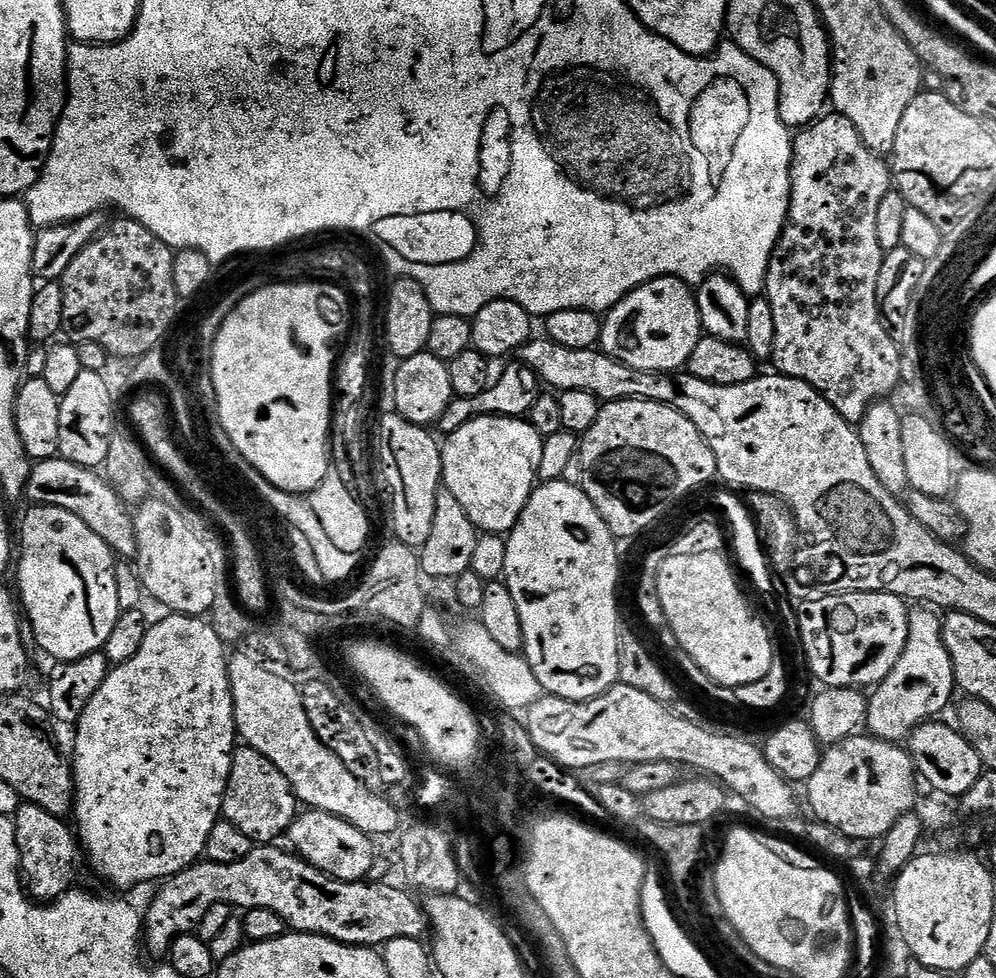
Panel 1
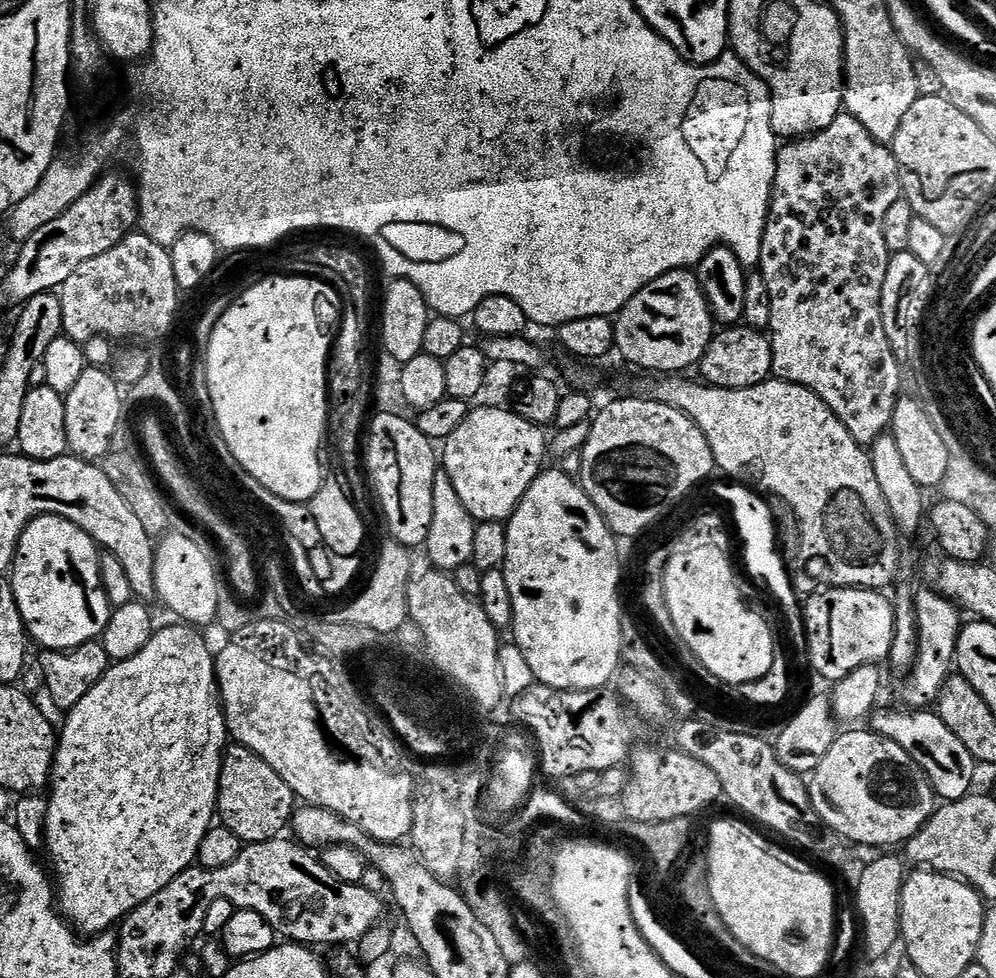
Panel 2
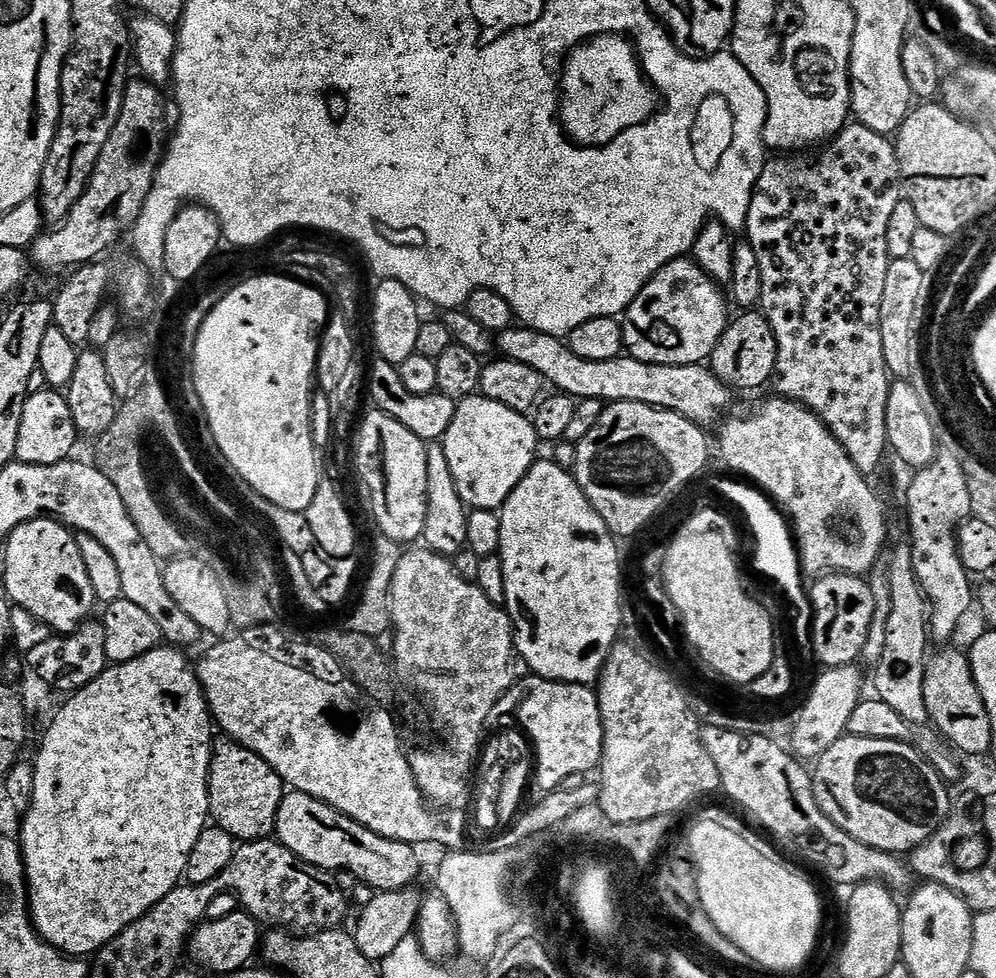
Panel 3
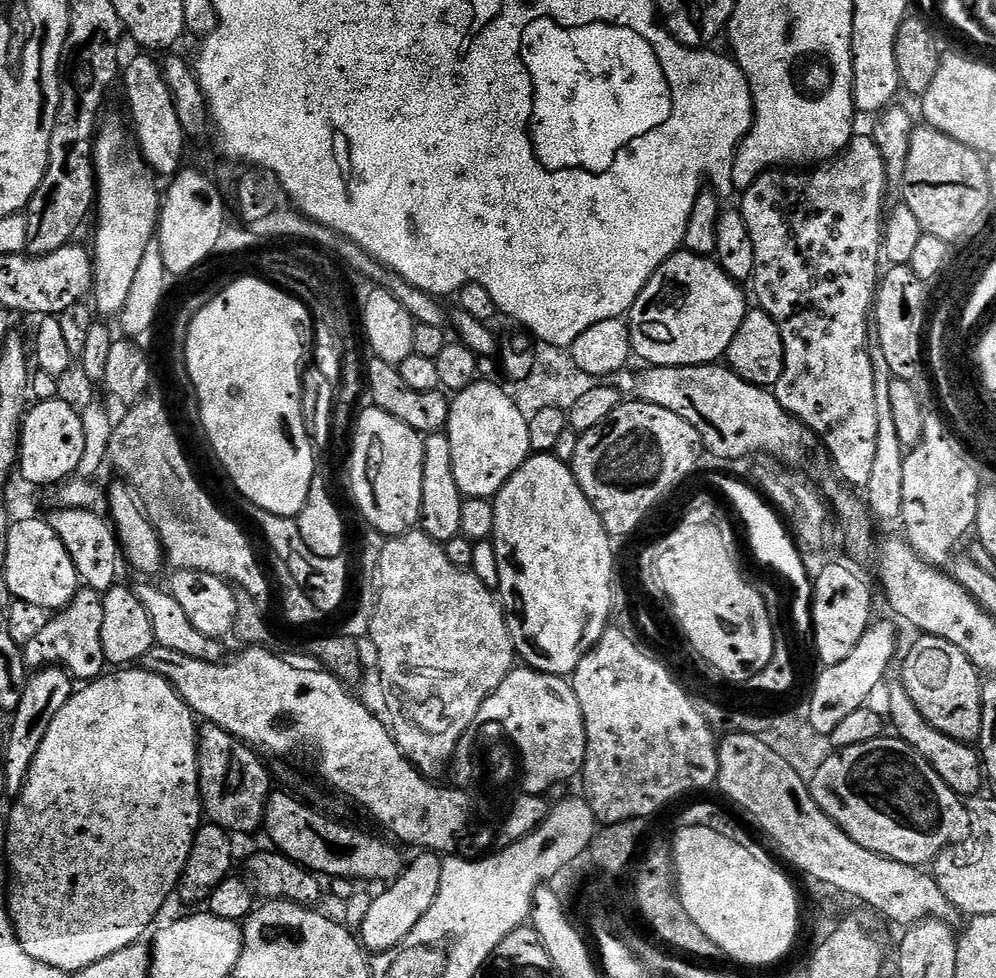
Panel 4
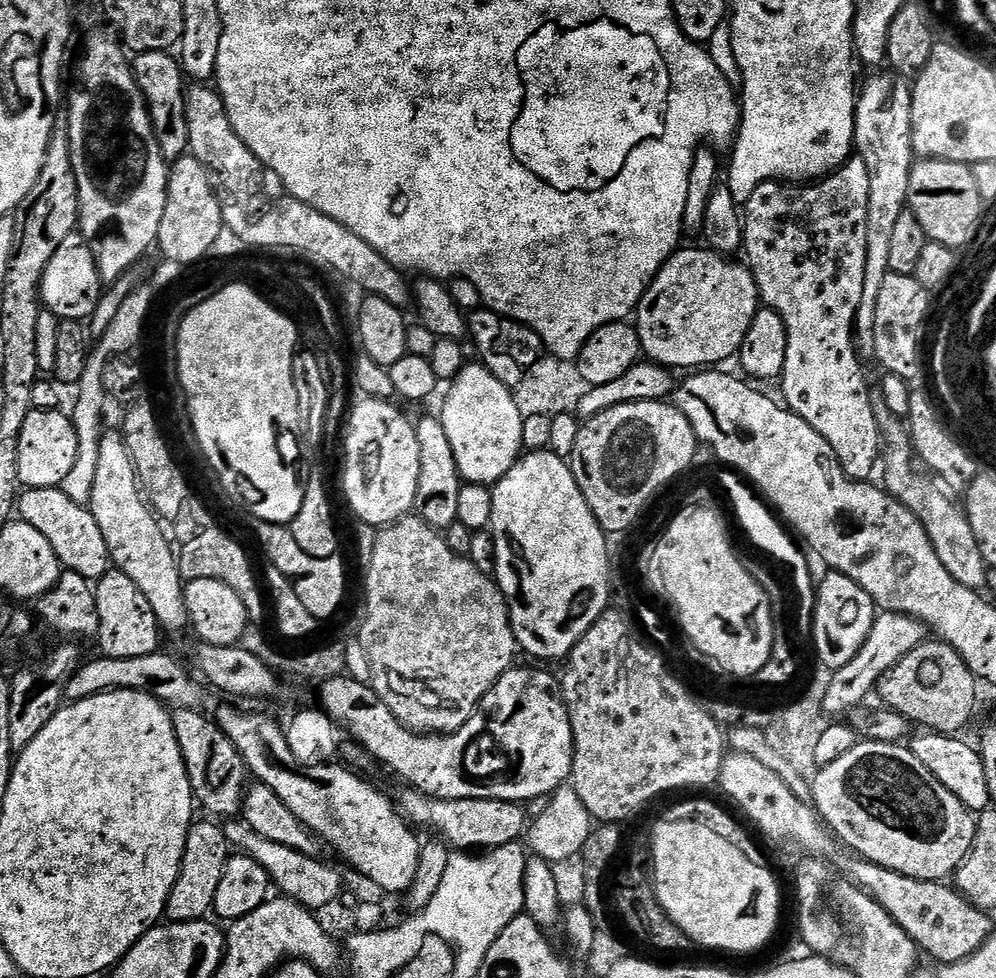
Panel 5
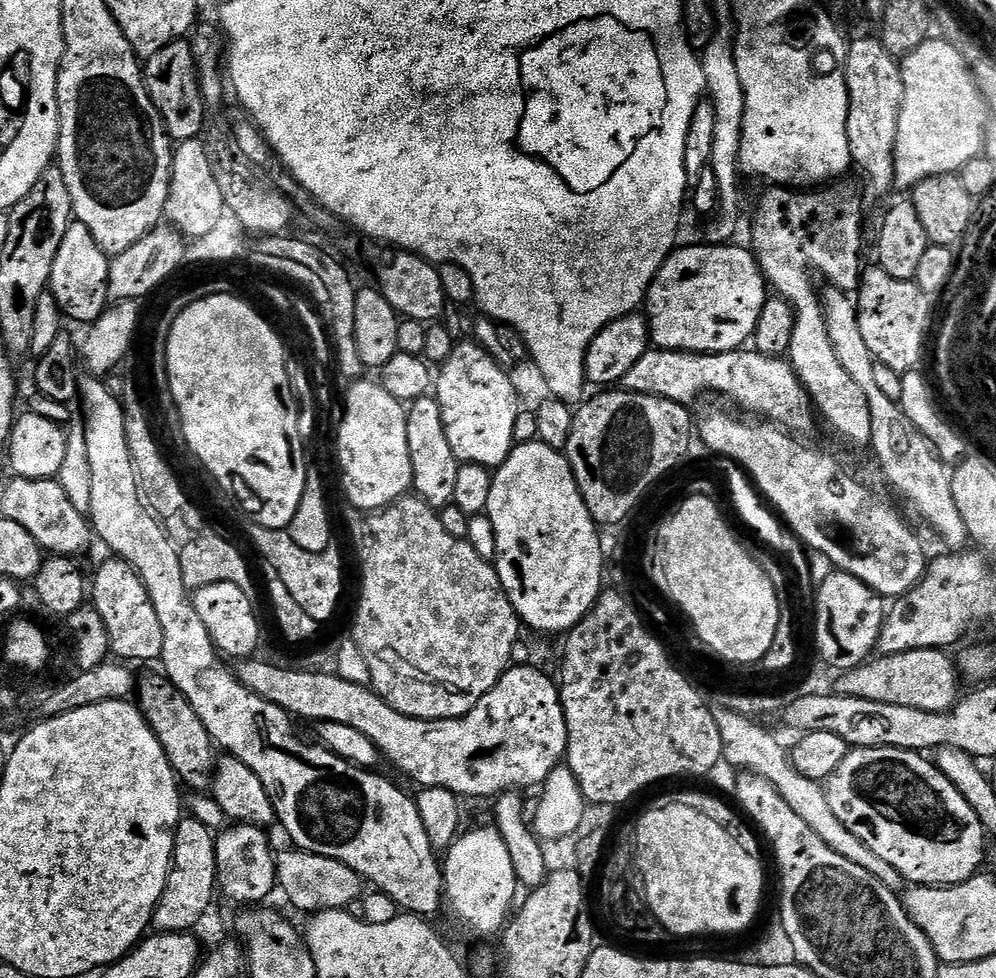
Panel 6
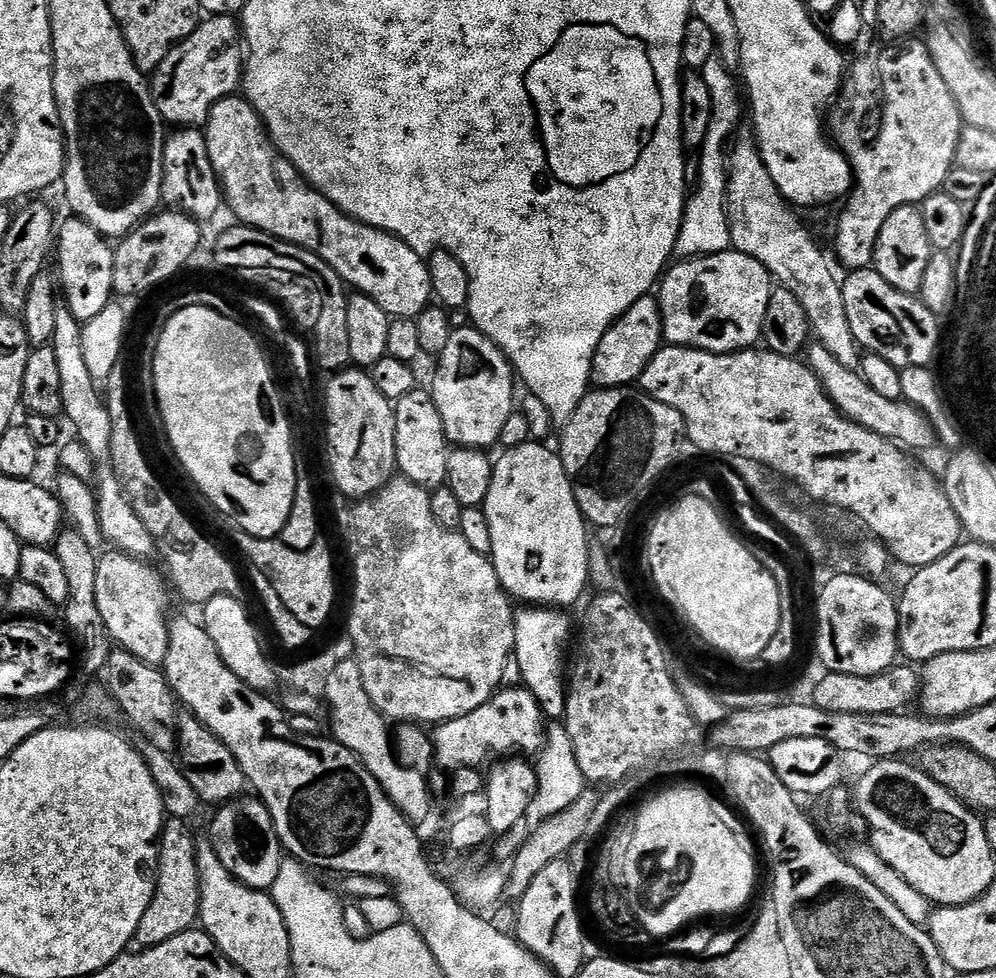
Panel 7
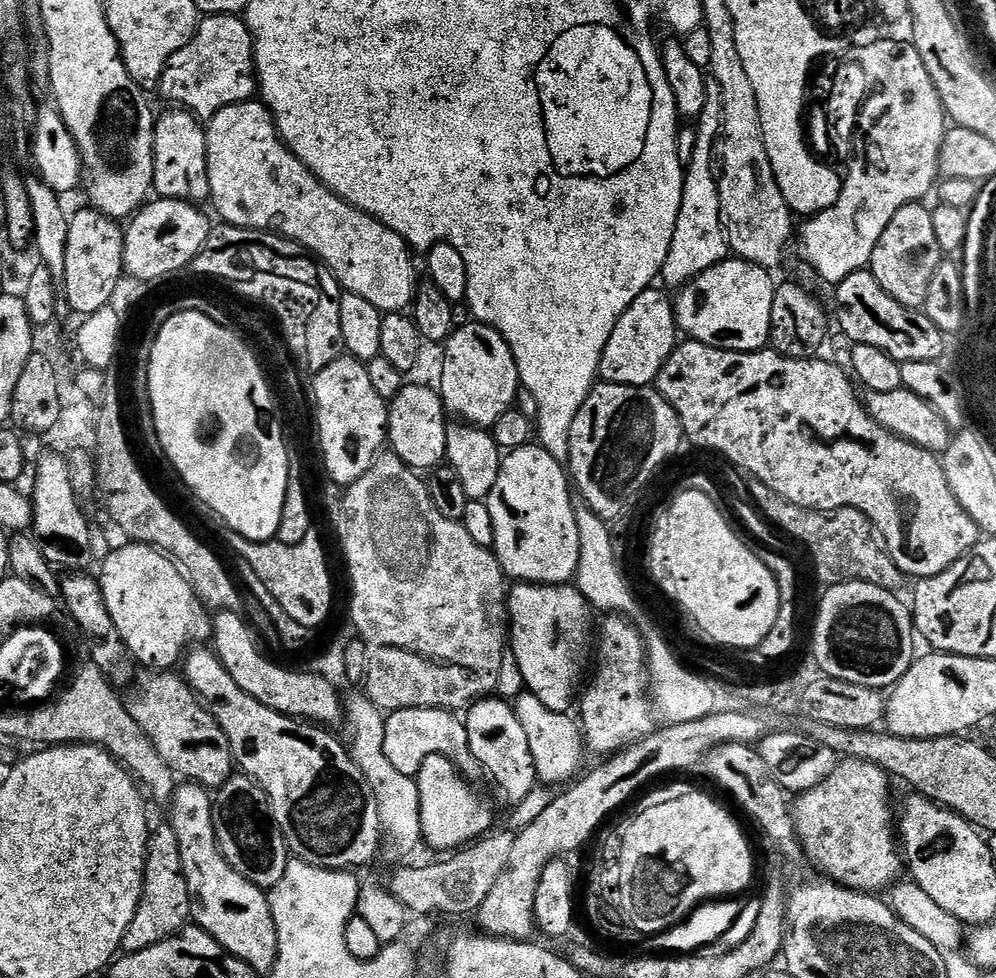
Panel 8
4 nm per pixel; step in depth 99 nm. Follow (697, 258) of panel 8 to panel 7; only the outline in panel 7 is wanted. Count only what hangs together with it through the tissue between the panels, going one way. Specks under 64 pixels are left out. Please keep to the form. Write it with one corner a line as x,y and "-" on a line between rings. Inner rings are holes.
718,56
712,57
700,69
703,81
710,89
712,116
703,146
699,151
698,182
693,194
687,197
683,220
675,242
673,255
679,259
692,259
715,251
727,251
731,247
727,214
727,153
728,143
737,131
740,120
740,100
733,73
-
736,128
736,129
735,129

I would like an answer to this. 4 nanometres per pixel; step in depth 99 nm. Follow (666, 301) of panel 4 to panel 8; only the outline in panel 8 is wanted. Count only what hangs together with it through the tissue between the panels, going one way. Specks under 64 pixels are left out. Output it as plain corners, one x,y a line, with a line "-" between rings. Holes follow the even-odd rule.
727,258
710,266
704,273
698,274
675,293
677,329
687,339
696,340
706,346
720,348
723,352
759,352
769,343
770,310
774,310
774,294
777,281
772,280
773,273
749,260

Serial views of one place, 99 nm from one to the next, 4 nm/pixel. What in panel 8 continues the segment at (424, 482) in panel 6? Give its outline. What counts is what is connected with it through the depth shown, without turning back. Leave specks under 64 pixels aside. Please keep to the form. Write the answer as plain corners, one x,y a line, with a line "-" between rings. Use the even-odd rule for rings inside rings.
405,383
404,389
388,404
387,443
399,460
417,473
427,473
445,463
449,426
450,420
446,415
444,401
435,387

